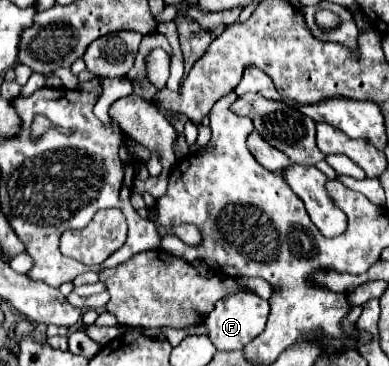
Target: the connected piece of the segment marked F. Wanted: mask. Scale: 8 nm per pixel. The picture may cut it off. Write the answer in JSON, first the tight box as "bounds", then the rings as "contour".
{"bounds":[205,292,269,350],"contour":[[[239,292],[235,296],[227,296],[227,300],[221,300],[221,304],[217,304],[213,312],[207,316],[205,324],[209,328],[209,338],[217,350],[243,350],[255,336],[259,336],[259,332],[263,332],[267,314],[269,314],[267,300],[251,292]]]}

